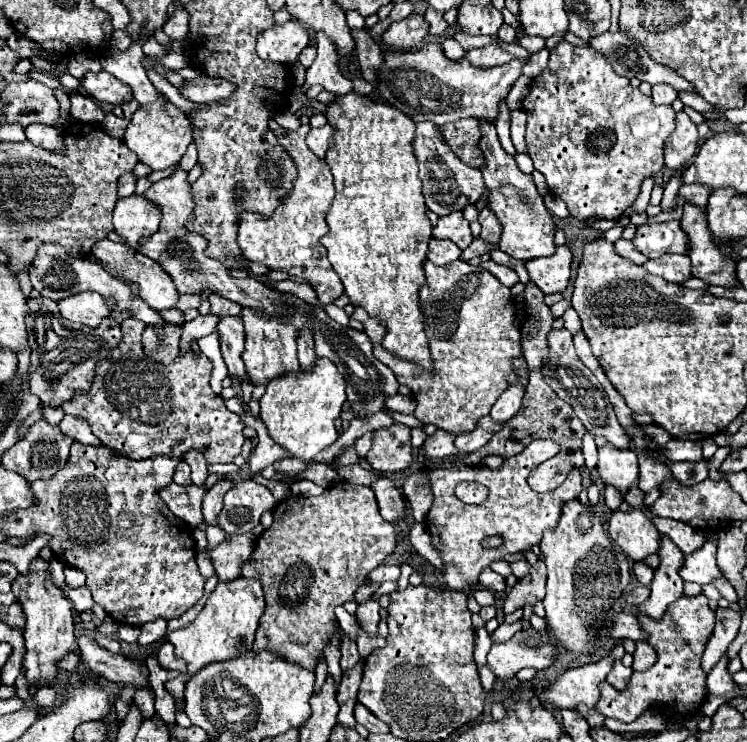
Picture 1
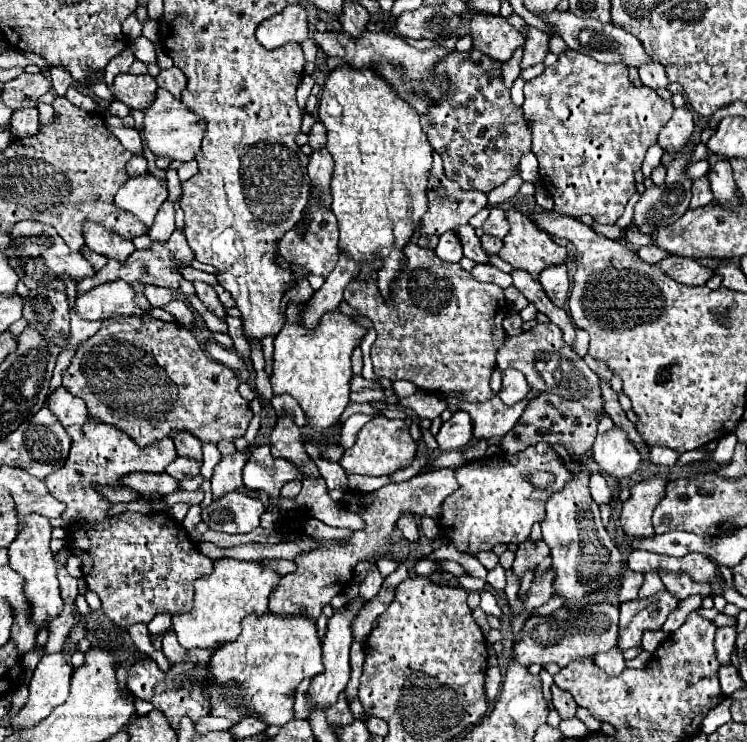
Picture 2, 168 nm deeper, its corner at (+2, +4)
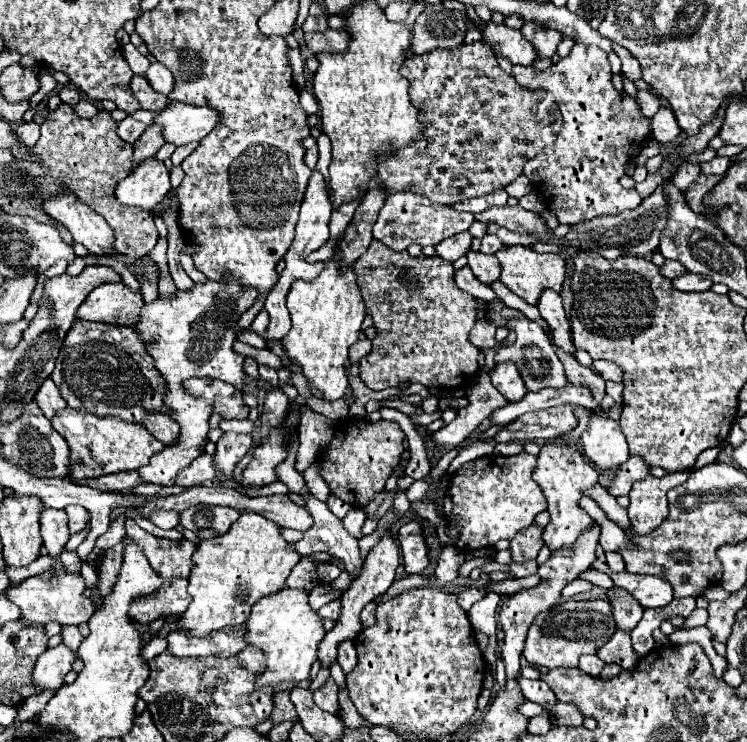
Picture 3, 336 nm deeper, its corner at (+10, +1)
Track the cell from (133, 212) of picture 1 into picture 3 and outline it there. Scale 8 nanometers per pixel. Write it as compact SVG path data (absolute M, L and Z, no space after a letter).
M146 159L116 187L116 199L126 207L152 211L162 197L172 189L168 169L156 159Z

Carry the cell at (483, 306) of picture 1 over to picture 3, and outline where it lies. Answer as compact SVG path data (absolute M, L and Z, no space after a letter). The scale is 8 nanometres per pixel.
M376 239L370 243L368 251L354 263L354 273L358 277L358 287L360 287L360 293L362 293L362 299L364 299L364 305L366 305L366 313L372 315L374 319L374 327L376 327L376 337L372 339L372 351L370 355L366 355L365 361L360 362L360 379L374 391L382 391L386 387L398 387L406 381L410 383L424 383L426 387L442 387L442 389L460 389L460 387L466 387L470 383L470 375L476 375L480 365L478 365L478 355L480 355L480 349L476 345L470 343L470 331L472 327L476 325L478 321L478 305L480 305L480 299L474 299L470 293L464 293L462 289L456 287L454 283L454 267L452 263L448 261L442 261L442 257L434 255L434 257L426 257L426 255L410 255L408 251L390 251L386 245L378 243Z

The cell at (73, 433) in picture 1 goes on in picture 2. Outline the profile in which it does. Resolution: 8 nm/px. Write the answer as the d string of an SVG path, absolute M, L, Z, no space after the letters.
M64 386L56 388L50 398L48 398L48 408L52 410L54 416L62 422L62 426L72 426L72 424L82 424L88 420L88 410L82 398L72 396Z

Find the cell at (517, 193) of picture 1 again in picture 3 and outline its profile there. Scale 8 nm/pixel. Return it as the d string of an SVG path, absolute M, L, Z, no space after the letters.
M506 245L496 253L500 265L502 265L502 275L500 281L514 291L518 297L522 297L526 303L536 305L538 297L542 293L542 289L554 289L560 293L562 281L564 281L564 259L562 255L554 255L554 253L536 253L532 247L526 245Z

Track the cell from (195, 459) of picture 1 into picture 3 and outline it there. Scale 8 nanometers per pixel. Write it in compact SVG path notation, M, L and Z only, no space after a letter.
M154 413L154 417L146 417L144 427L164 445L176 445L180 439L180 425L162 413Z

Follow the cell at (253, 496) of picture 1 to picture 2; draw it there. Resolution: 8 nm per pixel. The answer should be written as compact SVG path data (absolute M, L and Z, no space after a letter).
M230 492L210 506L202 508L202 522L224 534L246 534L260 526L260 514L264 506L258 498L250 498L240 492Z

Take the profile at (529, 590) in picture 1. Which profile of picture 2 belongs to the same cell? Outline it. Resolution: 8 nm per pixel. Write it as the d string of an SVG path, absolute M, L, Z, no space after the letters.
M528 538L526 542L518 544L516 560L514 560L514 566L512 566L514 574L516 574L518 578L522 578L524 572L536 568L536 566L538 566L538 564L548 556L548 554L550 554L550 550L548 550L546 542L542 542L542 540L534 542L534 540Z

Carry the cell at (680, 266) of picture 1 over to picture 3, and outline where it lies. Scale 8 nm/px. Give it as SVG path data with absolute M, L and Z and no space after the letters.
M690 271L672 279L672 287L678 291L708 291L710 285L712 283L708 277L702 277L702 275L690 273Z

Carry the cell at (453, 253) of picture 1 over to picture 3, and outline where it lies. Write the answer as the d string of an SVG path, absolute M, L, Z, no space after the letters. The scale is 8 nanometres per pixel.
M462 231L454 237L448 237L442 241L442 245L436 245L436 255L440 255L444 261L456 261L458 257L462 257L472 243L472 235L468 231Z

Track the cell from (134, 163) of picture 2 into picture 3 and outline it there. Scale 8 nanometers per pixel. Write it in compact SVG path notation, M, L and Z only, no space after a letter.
M150 125L140 135L140 139L134 143L134 155L132 155L134 167L138 167L138 163L144 161L146 157L154 157L162 145L164 145L164 141L162 141L162 133L160 133L158 125Z

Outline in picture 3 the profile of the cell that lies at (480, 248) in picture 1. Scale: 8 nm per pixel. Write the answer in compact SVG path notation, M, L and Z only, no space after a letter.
M484 235L482 237L482 243L480 243L480 251L486 253L486 255L494 255L498 249L502 247L502 241L494 235Z

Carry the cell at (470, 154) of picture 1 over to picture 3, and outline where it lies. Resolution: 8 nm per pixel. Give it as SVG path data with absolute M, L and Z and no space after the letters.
M482 41L472 45L458 45L458 49L434 49L430 53L414 55L412 59L404 61L402 77L410 81L410 101L420 109L418 119L422 123L422 137L418 137L414 145L408 145L406 149L400 149L398 153L392 153L390 157L382 157L382 161L378 161L378 177L374 177L374 189L362 197L354 219L338 243L338 251L342 255L340 267L354 265L356 259L366 253L372 241L372 227L386 199L382 193L378 193L378 183L386 185L390 193L412 189L430 197L434 203L454 205L470 197L480 197L496 189L504 189L522 173L524 163L534 157L534 153L540 153L558 137L562 115L554 97L550 97L550 93L544 93L544 89L522 89L512 75L504 73L498 67L492 49L488 45L482 45Z

